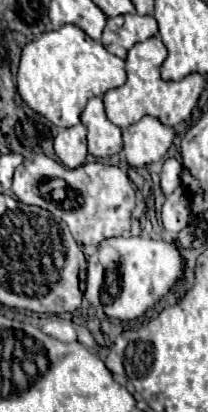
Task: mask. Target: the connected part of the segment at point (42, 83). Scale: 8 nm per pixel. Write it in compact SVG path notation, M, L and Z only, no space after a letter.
M65 24L23 46L17 92L33 112L45 116L59 128L67 128L79 124L79 114L89 98L103 96L107 90L123 86L125 80L125 62L121 58L107 52L101 42L91 40L81 28Z

